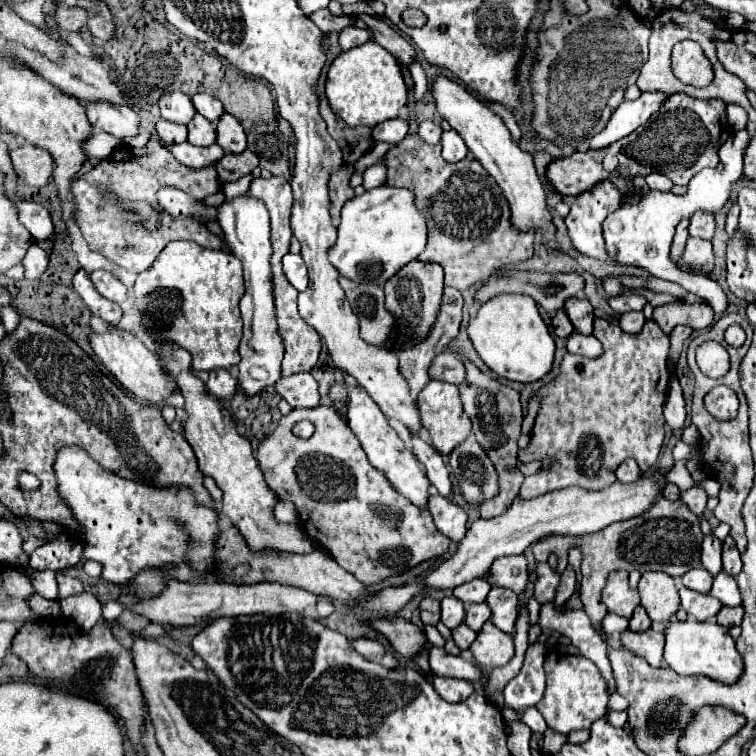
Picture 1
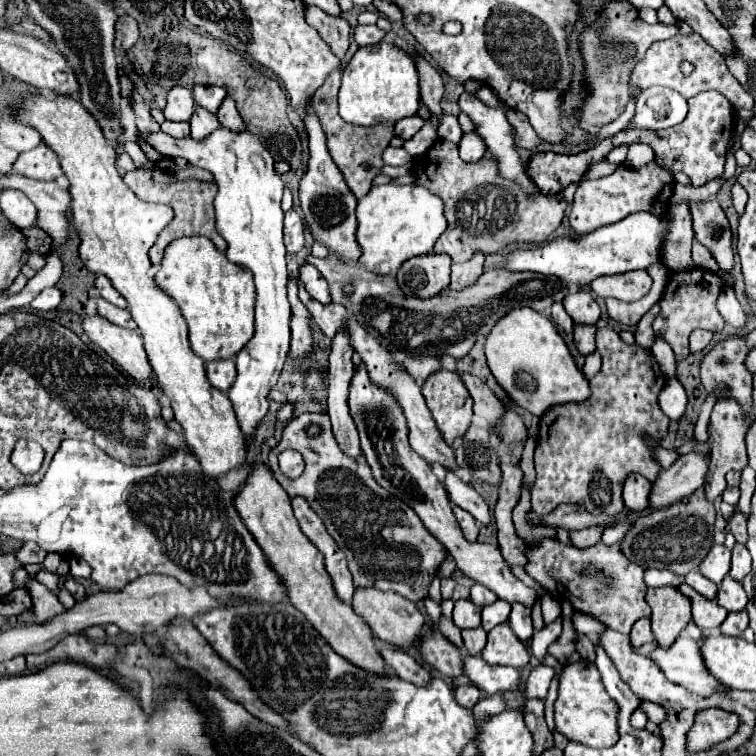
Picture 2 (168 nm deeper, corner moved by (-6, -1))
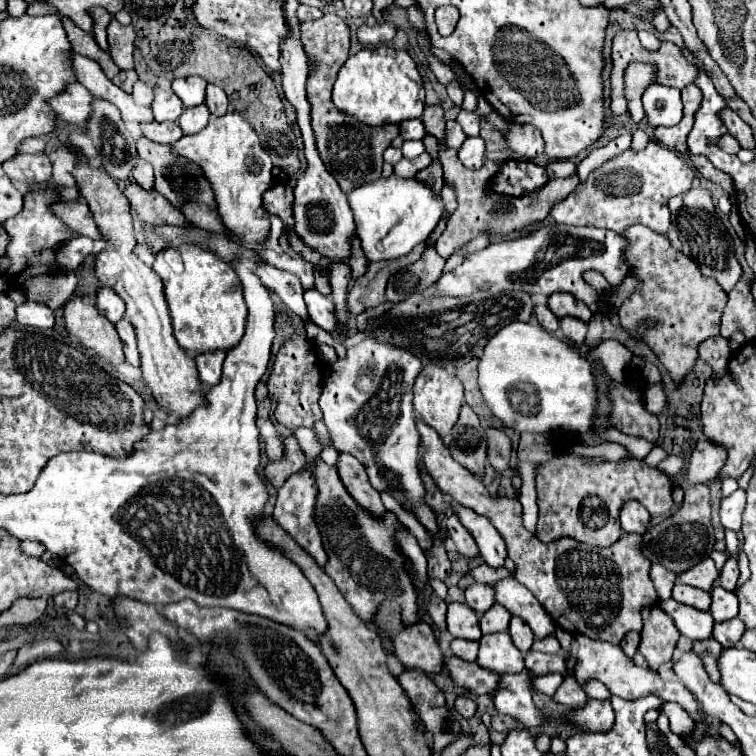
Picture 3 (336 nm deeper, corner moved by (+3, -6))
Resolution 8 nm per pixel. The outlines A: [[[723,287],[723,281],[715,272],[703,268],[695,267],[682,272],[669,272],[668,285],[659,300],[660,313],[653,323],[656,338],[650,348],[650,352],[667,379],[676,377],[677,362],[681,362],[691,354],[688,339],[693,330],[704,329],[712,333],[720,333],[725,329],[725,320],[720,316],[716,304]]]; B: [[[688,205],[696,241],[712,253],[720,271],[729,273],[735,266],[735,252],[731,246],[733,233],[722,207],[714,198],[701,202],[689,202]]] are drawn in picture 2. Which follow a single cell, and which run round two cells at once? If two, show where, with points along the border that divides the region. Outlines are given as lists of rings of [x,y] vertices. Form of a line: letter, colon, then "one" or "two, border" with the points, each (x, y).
A: two, border (656, 336), (661, 337), (669, 345), (675, 355), (674, 359), (676, 362)
B: one

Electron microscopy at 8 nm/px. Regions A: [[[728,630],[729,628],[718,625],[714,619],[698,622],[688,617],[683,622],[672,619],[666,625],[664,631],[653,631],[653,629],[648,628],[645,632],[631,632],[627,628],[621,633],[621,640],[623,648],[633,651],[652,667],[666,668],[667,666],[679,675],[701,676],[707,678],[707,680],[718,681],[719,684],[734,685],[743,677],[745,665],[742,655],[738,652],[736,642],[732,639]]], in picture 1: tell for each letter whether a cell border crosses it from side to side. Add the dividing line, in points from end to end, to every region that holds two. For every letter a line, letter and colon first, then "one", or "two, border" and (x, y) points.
A: two, border (664, 631), (662, 660), (667, 665)

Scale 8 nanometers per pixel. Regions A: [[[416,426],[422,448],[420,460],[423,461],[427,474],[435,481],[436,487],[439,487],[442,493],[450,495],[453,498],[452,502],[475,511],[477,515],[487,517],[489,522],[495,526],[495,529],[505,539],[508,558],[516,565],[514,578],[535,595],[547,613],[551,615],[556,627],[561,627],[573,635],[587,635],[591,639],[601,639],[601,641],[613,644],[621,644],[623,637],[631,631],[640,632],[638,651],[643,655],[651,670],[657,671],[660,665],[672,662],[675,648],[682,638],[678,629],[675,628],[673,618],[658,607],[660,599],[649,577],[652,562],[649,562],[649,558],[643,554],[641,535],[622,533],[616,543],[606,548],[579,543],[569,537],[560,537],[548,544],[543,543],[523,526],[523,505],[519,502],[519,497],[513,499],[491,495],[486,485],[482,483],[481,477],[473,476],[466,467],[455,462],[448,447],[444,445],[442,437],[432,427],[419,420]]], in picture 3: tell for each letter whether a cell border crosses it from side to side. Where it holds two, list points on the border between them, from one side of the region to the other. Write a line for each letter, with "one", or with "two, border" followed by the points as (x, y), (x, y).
A: two, border (657, 605), (645, 606), (641, 610), (642, 627), (640, 632)

